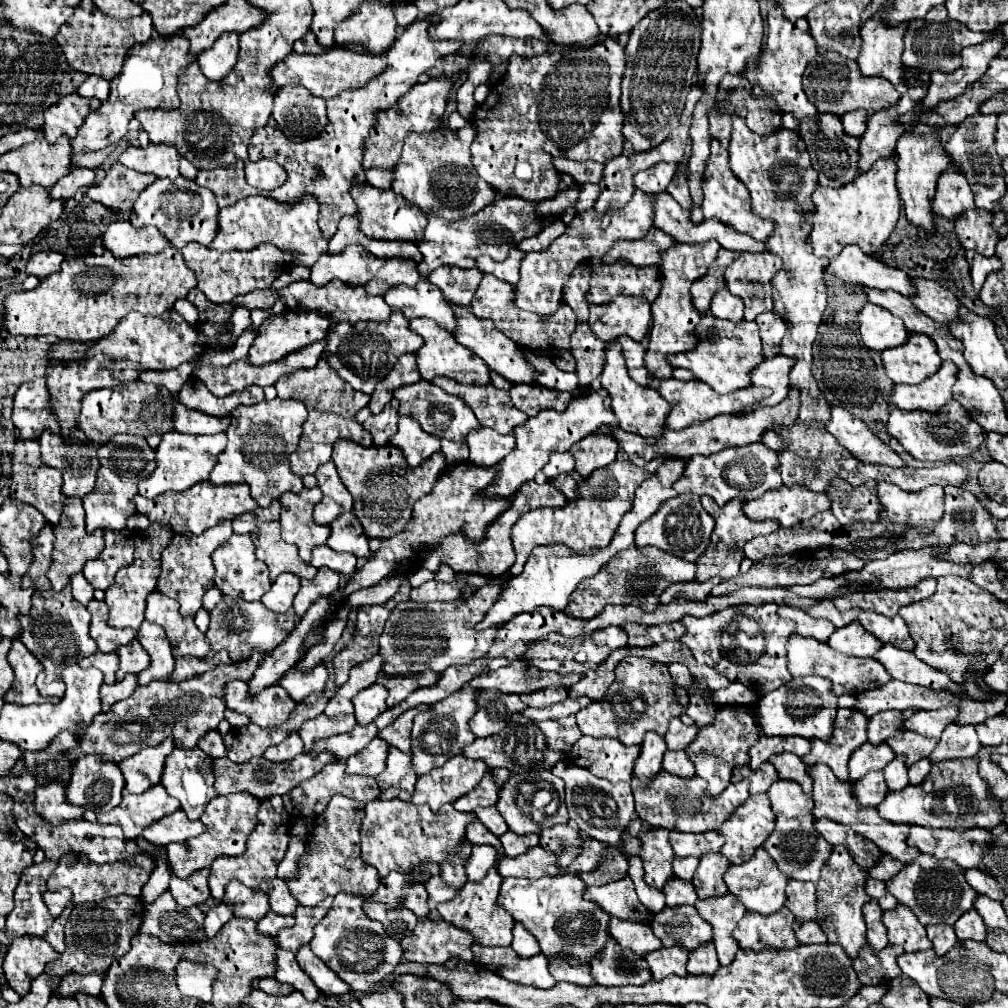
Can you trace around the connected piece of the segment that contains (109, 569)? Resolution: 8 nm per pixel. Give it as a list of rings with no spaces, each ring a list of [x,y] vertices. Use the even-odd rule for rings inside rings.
[[[105,531],[105,549],[101,555],[89,563],[85,563],[83,575],[95,589],[107,589],[115,573],[121,567],[127,567],[133,561],[133,541],[119,531]]]

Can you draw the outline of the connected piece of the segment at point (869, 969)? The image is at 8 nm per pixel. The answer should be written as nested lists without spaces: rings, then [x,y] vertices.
[[[869,945],[861,947],[857,953],[857,959],[853,961],[853,969],[859,975],[859,981],[863,985],[879,985],[889,983],[891,979],[901,975],[901,969],[897,967],[897,957],[903,953],[903,947],[887,945],[881,951],[869,951]]]

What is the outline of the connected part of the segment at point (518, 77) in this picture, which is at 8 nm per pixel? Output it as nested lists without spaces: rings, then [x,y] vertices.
[[[605,39],[593,47],[583,49],[579,65],[573,61],[553,63],[549,53],[537,55],[533,59],[521,59],[519,55],[513,55],[509,59],[507,73],[491,87],[485,103],[477,105],[473,113],[473,123],[479,129],[479,139],[475,139],[471,145],[471,159],[473,167],[477,167],[479,177],[501,195],[513,195],[539,203],[551,199],[559,185],[559,171],[549,161],[553,155],[605,164],[617,153],[623,153],[623,111],[619,105],[623,73],[625,51],[623,45],[619,45],[615,39]]]

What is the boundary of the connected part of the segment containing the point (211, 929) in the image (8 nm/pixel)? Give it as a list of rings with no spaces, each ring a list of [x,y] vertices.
[[[217,903],[213,905],[207,913],[205,913],[205,935],[213,937],[229,919],[233,917],[233,907],[229,907],[229,903]]]

